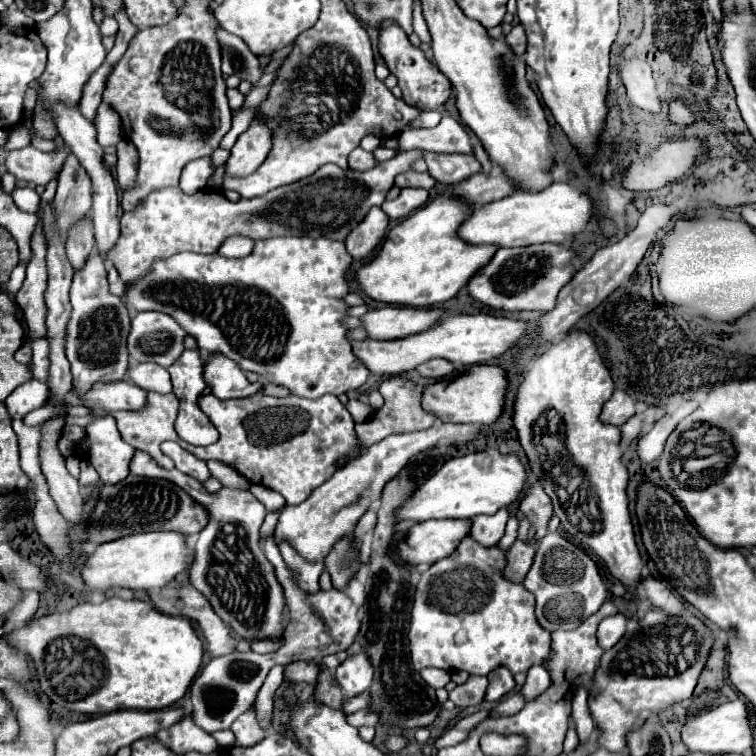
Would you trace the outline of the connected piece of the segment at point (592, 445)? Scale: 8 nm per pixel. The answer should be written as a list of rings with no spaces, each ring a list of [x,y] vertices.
[[[572,330],[560,342],[544,350],[528,368],[524,382],[514,396],[514,428],[518,432],[518,442],[528,456],[528,466],[532,476],[538,478],[542,488],[552,500],[554,514],[560,518],[564,532],[580,540],[584,546],[598,554],[612,576],[616,576],[626,586],[636,586],[642,576],[642,558],[634,540],[634,526],[628,510],[628,470],[622,464],[620,450],[620,428],[612,424],[602,424],[602,406],[610,400],[614,392],[614,380],[604,364],[604,358],[586,330]]]

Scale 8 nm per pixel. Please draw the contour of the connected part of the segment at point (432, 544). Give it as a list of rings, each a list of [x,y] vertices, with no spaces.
[[[426,520],[414,524],[408,538],[396,546],[398,558],[410,566],[430,566],[450,556],[468,532],[470,520]]]

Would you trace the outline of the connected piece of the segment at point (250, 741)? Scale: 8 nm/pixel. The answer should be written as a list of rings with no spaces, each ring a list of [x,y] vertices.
[[[256,706],[238,716],[238,720],[234,720],[230,728],[236,736],[236,746],[254,746],[264,738],[264,732],[256,722]]]

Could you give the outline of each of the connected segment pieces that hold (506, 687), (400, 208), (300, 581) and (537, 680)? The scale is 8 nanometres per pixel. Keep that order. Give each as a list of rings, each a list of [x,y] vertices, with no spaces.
[[[496,668],[494,672],[488,674],[488,680],[490,680],[490,686],[488,686],[486,696],[484,696],[486,702],[502,700],[514,688],[514,678],[506,668]]]
[[[404,188],[396,200],[384,202],[382,210],[388,214],[388,218],[400,220],[406,218],[410,212],[414,212],[416,208],[424,206],[428,202],[428,196],[430,194],[424,188]]]
[[[282,542],[282,546],[278,546],[278,548],[280,548],[280,554],[282,554],[286,566],[290,568],[296,584],[298,584],[306,594],[310,594],[310,592],[320,592],[318,578],[320,578],[320,574],[322,574],[322,570],[324,570],[324,564],[322,564],[322,562],[310,564],[310,562],[306,562],[306,560],[302,560],[302,558],[294,552],[294,548],[292,548],[290,544],[286,544],[286,542]]]
[[[534,666],[534,668],[528,672],[526,684],[522,686],[520,694],[522,694],[522,698],[524,698],[526,702],[532,702],[532,700],[536,700],[538,696],[542,696],[542,694],[550,688],[550,684],[552,684],[552,680],[550,680],[548,670],[542,668],[542,666]]]

